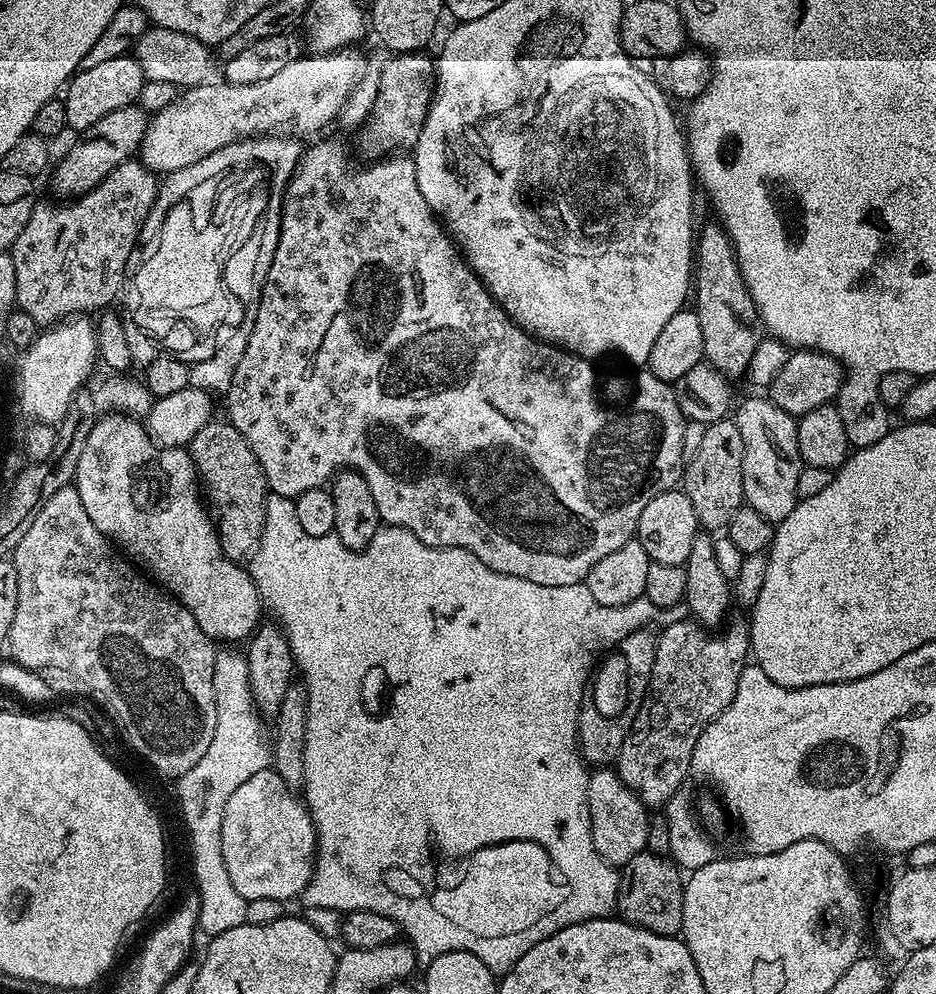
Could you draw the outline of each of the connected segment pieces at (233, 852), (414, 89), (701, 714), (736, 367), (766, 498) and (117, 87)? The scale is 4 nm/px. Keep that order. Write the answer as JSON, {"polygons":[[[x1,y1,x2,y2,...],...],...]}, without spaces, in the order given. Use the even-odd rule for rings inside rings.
{"polygons":[[[270,766,258,770,254,778,242,782,242,786,230,794,230,802,226,802,222,814,222,862,226,862,234,890,238,890,246,902,254,898,291,902,310,882,312,865,316,863,316,827,308,805]],[[419,51,389,55,384,69,378,72,376,95,370,101,368,119,359,129,360,148,366,155,372,156,368,158,383,158,415,145,428,117,428,107,432,104,432,93,436,87,436,65,431,55,424,55,428,54]],[[691,618,683,620,682,622,674,622,674,626,663,626,662,631,656,637,656,653,654,654,653,672,650,674,650,680,648,682,648,692,645,694,641,708,635,712,636,717,634,718,632,729,626,734,625,742,622,743,621,752,617,754,614,761,614,767,618,775,622,778,622,782,649,809,663,809,669,798,674,795,675,792,679,792,685,787,683,785,684,779,687,781,690,776,690,758,694,754,694,746,698,742,702,730,710,721,714,718,718,718,718,714,722,714,722,710,726,710,726,706,730,706,730,702,738,690,738,678,742,674,744,667,749,663,749,660,750,624,747,619,736,620,733,624,731,624,731,622,725,623,719,630,712,631,697,624,696,621]],[[715,223,712,224,706,225,701,232,699,229,698,243,694,248,694,300,696,296,694,311,698,314,698,322,702,322,704,360,726,377,743,377,750,366,750,358,754,358,756,344,762,339,760,316,756,312,752,295,748,293,748,288,744,285,744,279,736,261,736,252,727,235]],[[752,394,749,400,739,401,734,412,738,434,742,434,742,486,747,507,758,510,773,526,794,510,798,494,798,474,802,467,798,450,797,417,786,414,764,394]],[[132,54,109,58,98,66,80,68,62,92,68,128,76,131,76,134,83,134,87,128,94,126,94,122,98,122,98,118,114,110,122,110,122,106,137,103,144,81,142,66,138,66,135,55]]]}

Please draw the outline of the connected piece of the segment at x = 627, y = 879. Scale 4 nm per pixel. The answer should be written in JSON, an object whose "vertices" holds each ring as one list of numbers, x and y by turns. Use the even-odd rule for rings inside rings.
{"vertices":[[645,850,634,854,634,858,630,858,630,862,626,862,619,869,619,874,620,889,616,903,619,919,663,936,679,937,683,933,682,902,685,877,675,860,658,852]]}

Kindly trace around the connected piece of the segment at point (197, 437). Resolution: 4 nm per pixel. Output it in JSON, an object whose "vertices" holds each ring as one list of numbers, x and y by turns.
{"vertices":[[213,418,194,434,190,451,226,558,247,561,262,536,264,507,270,495,268,479,254,450,250,450,246,438,227,419]]}

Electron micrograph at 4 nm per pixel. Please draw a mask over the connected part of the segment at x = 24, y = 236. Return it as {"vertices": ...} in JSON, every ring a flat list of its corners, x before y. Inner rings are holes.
{"vertices":[[129,158,106,174,106,178,102,178,102,182,98,182,98,186,86,194,67,202,56,202,60,204,38,202,30,214,30,222,26,222,26,230,18,234,10,249,19,311,30,314,30,318,34,318,38,325,51,326,77,314,99,313,107,309,111,305,108,303,125,291,130,250,134,250,146,218,153,215,157,207,156,180,157,173,150,171,139,159]]}

